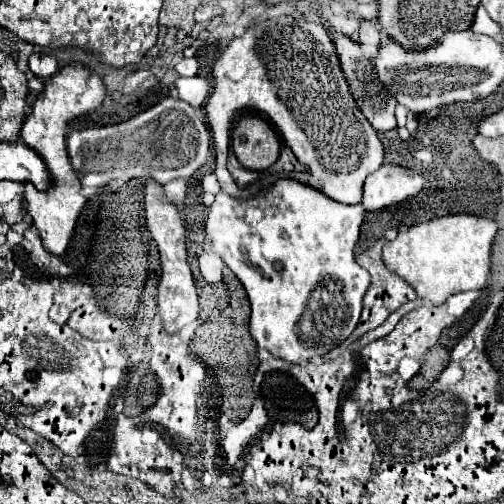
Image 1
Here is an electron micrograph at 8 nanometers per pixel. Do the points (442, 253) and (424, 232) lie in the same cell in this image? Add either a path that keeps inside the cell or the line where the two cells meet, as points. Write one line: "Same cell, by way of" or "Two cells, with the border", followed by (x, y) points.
Same cell, by way of (429, 246)

